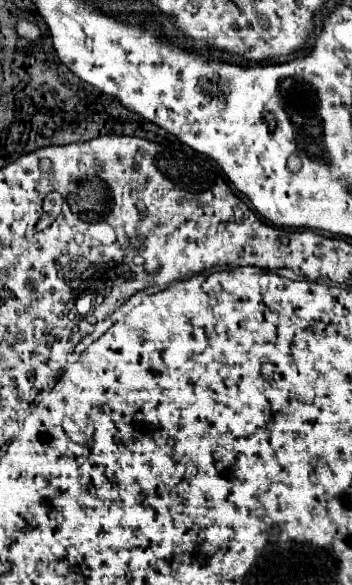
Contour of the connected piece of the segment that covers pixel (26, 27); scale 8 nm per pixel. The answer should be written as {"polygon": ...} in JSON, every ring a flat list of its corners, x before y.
{"polygon":[[18,20,16,22,16,32,18,32,18,36,22,36,26,40,40,40,40,36,42,36,40,28,34,22,28,20]]}

